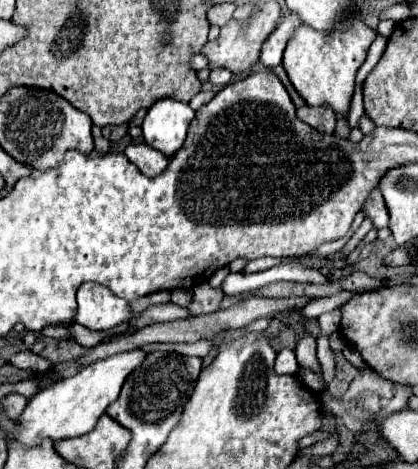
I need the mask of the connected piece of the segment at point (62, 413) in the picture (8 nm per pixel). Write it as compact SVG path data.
M138 349L106 357L90 363L74 377L56 381L50 387L36 393L16 421L18 443L22 443L24 447L36 447L46 437L60 441L60 439L80 437L90 433L96 427L100 415L106 411L106 407L118 399L122 383L128 377L128 373L134 367L138 367L138 363L142 363L144 357L146 353Z

